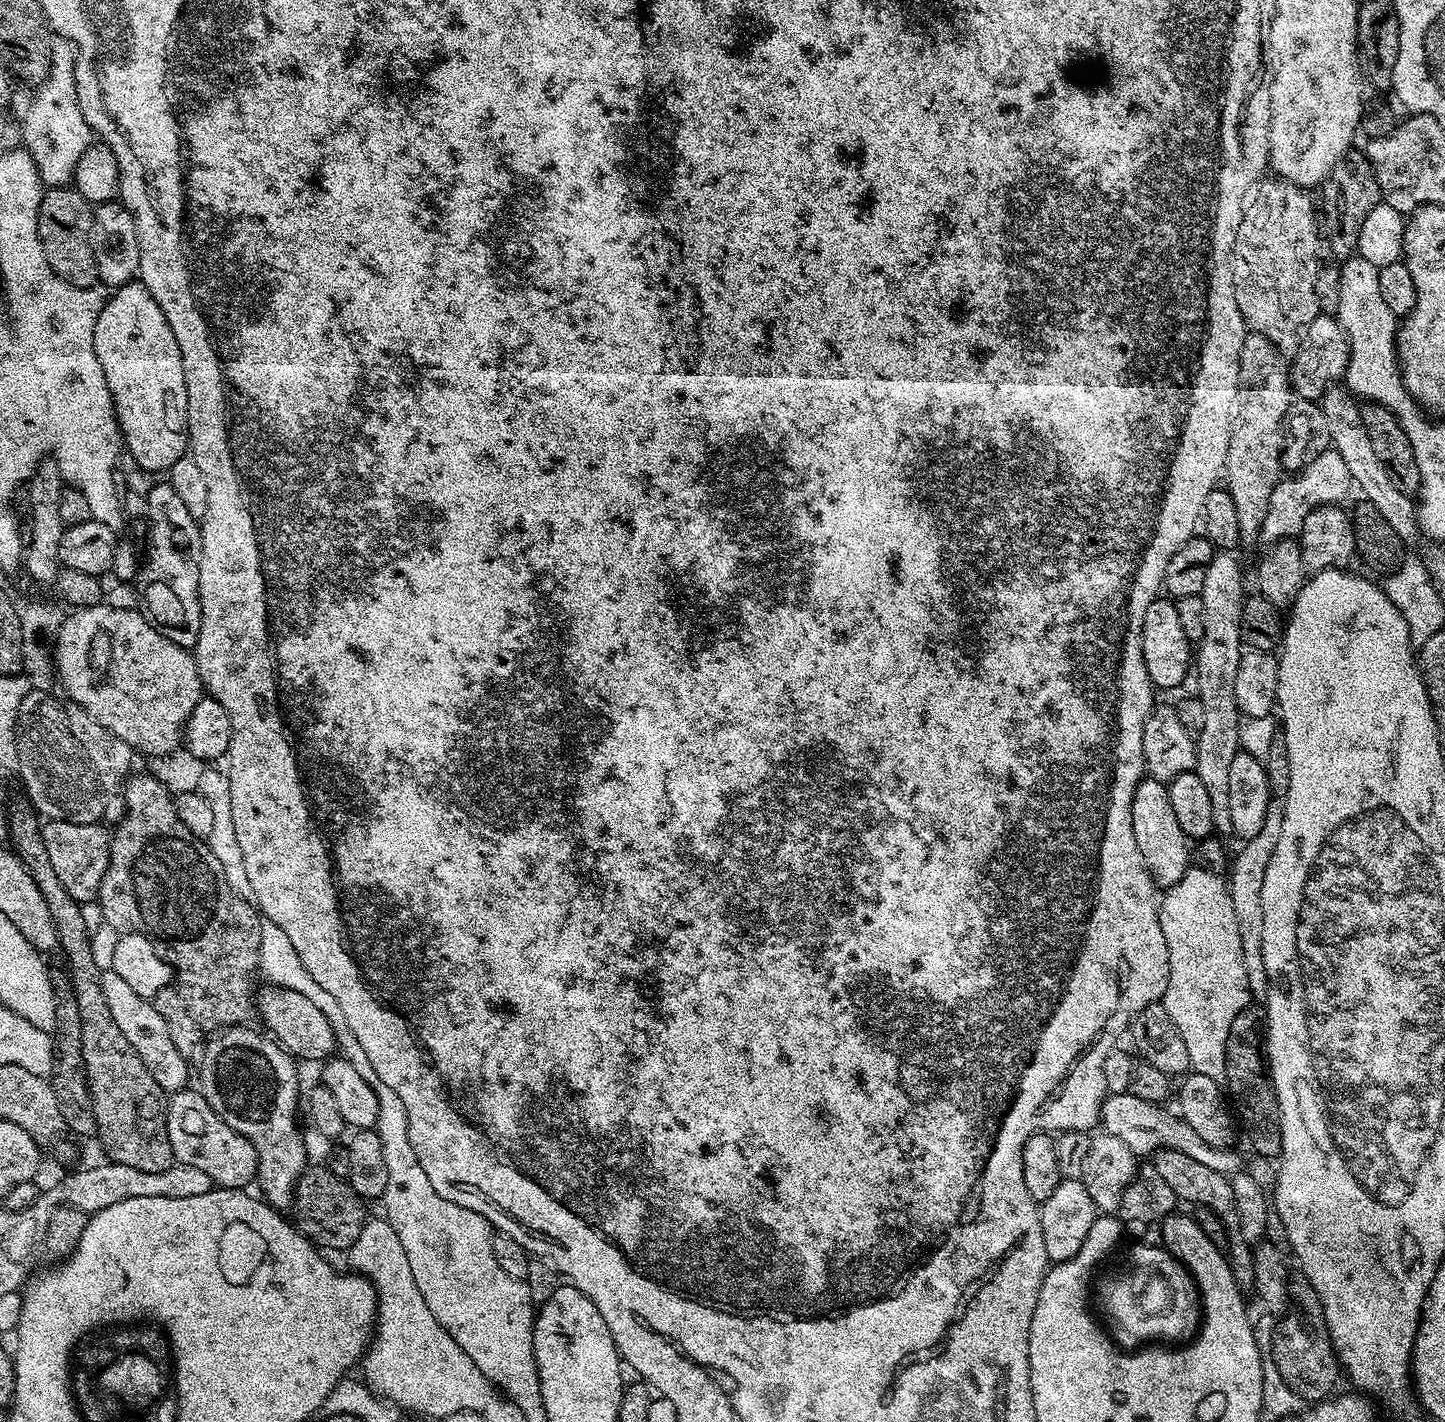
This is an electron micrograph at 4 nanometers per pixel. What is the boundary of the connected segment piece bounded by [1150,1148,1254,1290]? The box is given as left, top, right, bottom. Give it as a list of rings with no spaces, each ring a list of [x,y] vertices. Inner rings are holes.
[[[1161,1148],[1151,1157],[1150,1162],[1158,1170],[1159,1176],[1165,1180],[1166,1186],[1170,1186],[1174,1190],[1177,1201],[1184,1203],[1185,1200],[1186,1203],[1192,1204],[1191,1206],[1209,1208],[1214,1210],[1214,1214],[1218,1214],[1218,1218],[1228,1229],[1226,1255],[1229,1264],[1232,1265],[1234,1278],[1240,1284],[1241,1289],[1251,1289],[1254,1278],[1253,1245],[1245,1241],[1239,1232],[1238,1214],[1235,1213],[1234,1193],[1229,1177],[1218,1174],[1218,1170],[1210,1170],[1206,1166],[1202,1166],[1202,1162],[1194,1162],[1194,1158],[1186,1158],[1186,1154],[1170,1148]]]

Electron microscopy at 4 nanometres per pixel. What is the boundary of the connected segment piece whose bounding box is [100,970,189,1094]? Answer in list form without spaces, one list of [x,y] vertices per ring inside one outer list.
[[[104,970],[100,973],[100,985],[102,995],[106,998],[106,1003],[110,1009],[110,1015],[114,1017],[114,1023],[118,1030],[122,1030],[122,1035],[126,1037],[126,1042],[134,1046],[138,1058],[142,1058],[142,1066],[150,1070],[150,1078],[162,1086],[165,1094],[185,1091],[188,1084],[188,1062],[185,1053],[174,1046],[174,1038],[170,1038],[170,1030],[166,1026],[166,1018],[158,1014],[155,1003],[152,1000],[142,998],[134,994],[134,990],[126,983],[118,973],[111,970]]]

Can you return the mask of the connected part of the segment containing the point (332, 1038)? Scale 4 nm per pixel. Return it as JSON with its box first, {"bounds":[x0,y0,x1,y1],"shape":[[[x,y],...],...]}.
{"bounds":[254,986,337,1062],"shape":[[[264,986],[261,992],[259,989],[255,993],[254,1008],[258,1016],[264,1019],[265,1026],[263,1027],[270,1033],[272,1039],[281,1048],[285,1048],[297,1061],[323,1062],[337,1051],[336,1035],[330,1022],[326,1022],[326,1014],[322,1014],[322,1010],[318,1010],[318,1006],[310,1002],[310,998],[298,994],[298,990]]]}

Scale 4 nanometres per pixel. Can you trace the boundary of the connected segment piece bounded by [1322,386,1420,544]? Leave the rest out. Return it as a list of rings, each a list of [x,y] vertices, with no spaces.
[[[1333,386],[1322,397],[1322,411],[1327,423],[1329,443],[1333,451],[1342,454],[1353,483],[1364,494],[1363,499],[1375,506],[1382,518],[1386,519],[1387,524],[1406,544],[1412,544],[1420,538],[1419,520],[1416,517],[1417,505],[1413,497],[1398,490],[1382,462],[1376,457],[1365,423],[1362,422],[1361,405],[1357,397],[1349,394],[1343,387]]]

